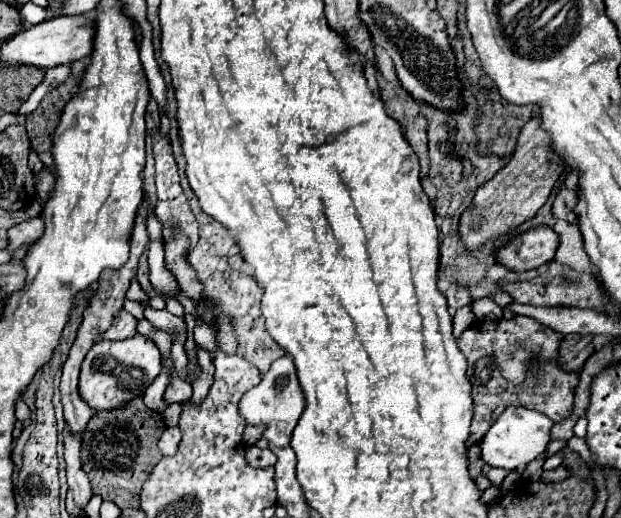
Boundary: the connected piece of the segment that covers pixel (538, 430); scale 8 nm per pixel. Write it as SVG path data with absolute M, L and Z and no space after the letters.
M508 406L480 442L482 460L490 466L504 468L504 470L524 470L528 462L532 462L546 450L546 446L550 442L552 426L554 426L554 422L536 410Z

